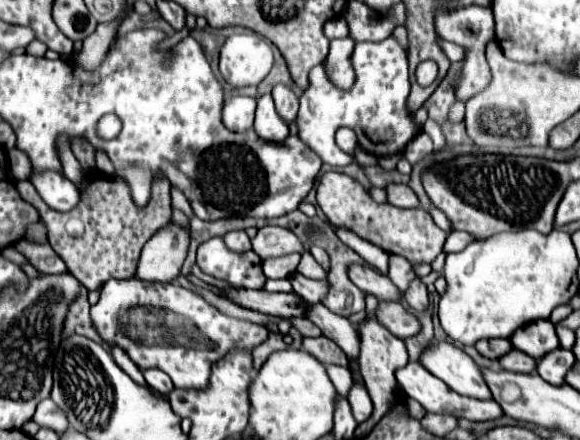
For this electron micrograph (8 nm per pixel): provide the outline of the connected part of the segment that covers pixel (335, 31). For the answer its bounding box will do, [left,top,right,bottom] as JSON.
[324,16,348,40]

